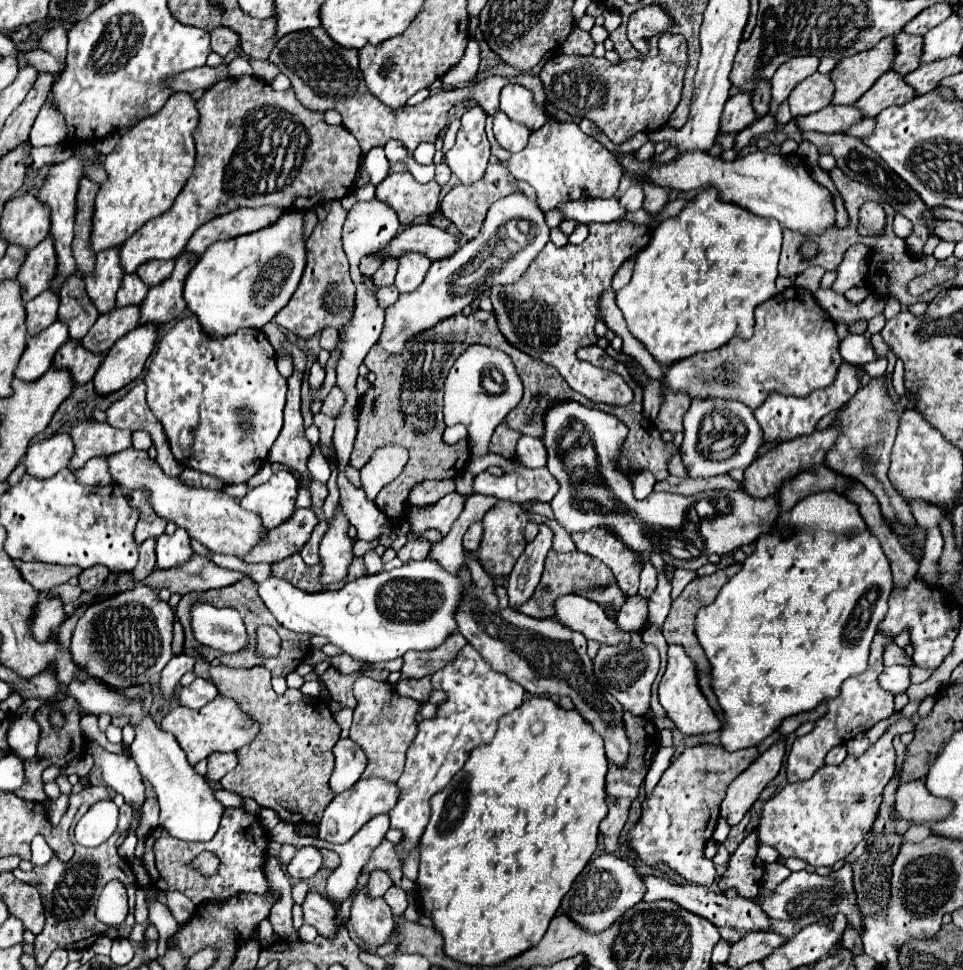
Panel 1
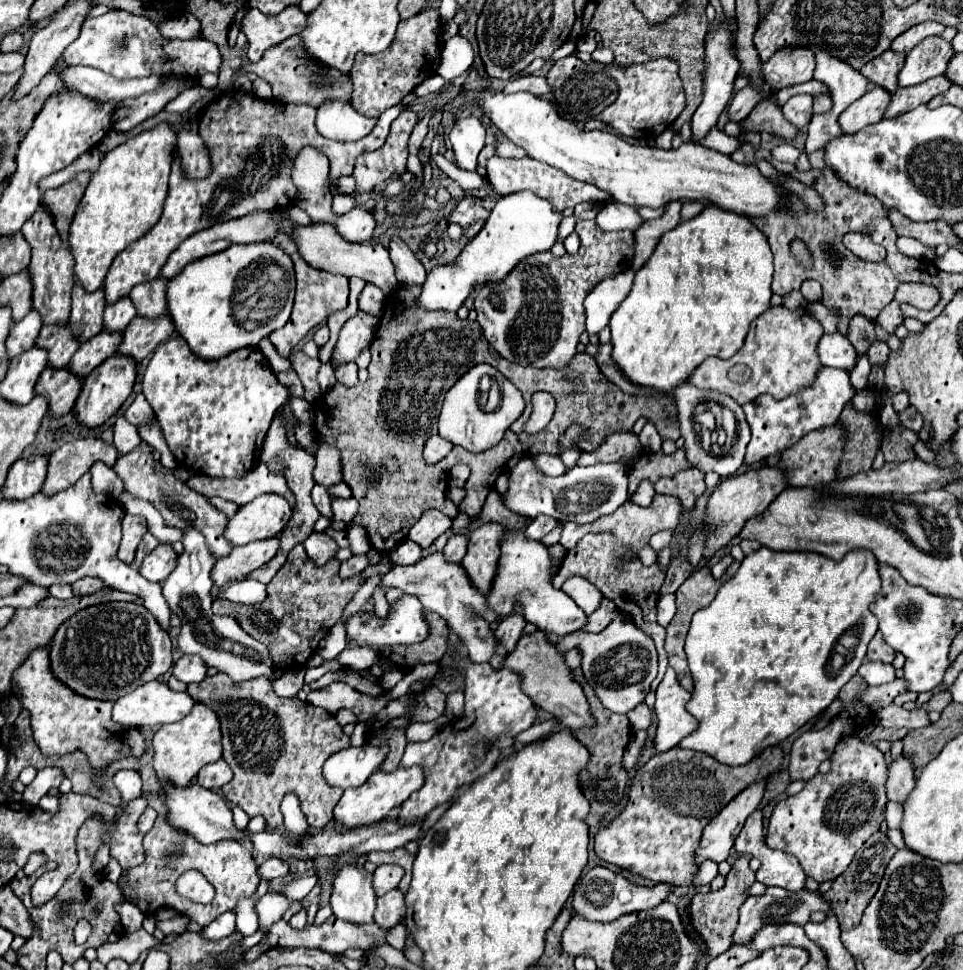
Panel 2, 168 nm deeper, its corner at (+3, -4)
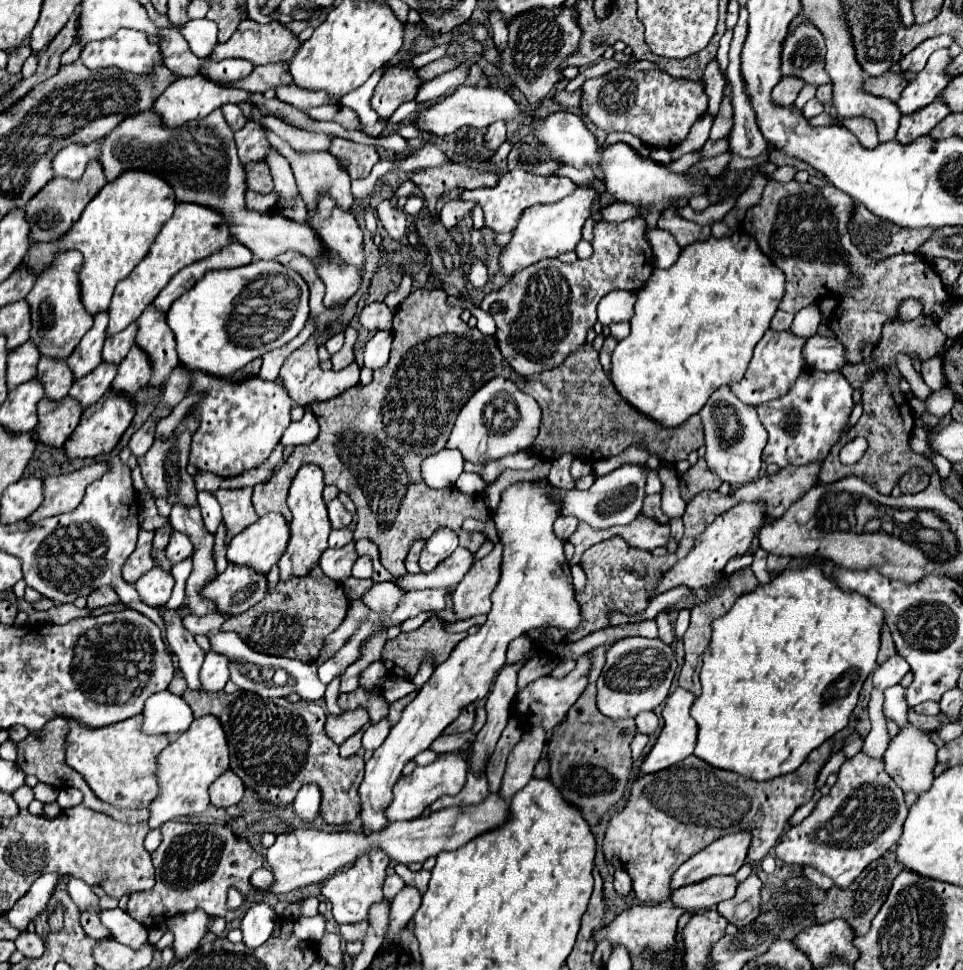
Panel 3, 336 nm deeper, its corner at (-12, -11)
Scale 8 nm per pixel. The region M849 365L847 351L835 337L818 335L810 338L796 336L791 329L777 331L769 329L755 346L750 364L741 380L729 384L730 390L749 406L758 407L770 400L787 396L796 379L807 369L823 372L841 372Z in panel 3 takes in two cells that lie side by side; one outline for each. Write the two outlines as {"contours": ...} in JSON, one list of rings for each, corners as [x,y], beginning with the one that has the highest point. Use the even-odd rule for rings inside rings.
{"contours":[[[[769,329],[756,344],[745,375],[741,380],[729,384],[730,390],[742,402],[753,407],[787,396],[796,379],[809,369],[804,359],[805,344],[806,338],[796,336],[791,329],[783,331]]],[[[817,333],[806,339],[803,351],[809,369],[841,372],[849,365],[846,348],[835,337],[824,337]]]]}

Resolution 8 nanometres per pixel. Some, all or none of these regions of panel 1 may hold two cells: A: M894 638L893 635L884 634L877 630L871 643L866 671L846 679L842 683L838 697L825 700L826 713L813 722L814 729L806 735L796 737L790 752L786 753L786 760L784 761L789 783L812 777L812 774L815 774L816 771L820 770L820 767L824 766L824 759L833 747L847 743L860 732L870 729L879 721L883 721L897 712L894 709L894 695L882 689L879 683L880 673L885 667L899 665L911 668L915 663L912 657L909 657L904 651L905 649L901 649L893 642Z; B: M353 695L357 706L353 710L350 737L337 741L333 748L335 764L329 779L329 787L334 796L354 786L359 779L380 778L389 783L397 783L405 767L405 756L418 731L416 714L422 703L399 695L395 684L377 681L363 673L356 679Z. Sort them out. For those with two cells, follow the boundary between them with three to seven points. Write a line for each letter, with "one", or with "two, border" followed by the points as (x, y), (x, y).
A: two, border (892, 642), (883, 651), (882, 663), (885, 666)
B: two, border (348, 738), (351, 738), (365, 755), (366, 765), (360, 775), (361, 777)

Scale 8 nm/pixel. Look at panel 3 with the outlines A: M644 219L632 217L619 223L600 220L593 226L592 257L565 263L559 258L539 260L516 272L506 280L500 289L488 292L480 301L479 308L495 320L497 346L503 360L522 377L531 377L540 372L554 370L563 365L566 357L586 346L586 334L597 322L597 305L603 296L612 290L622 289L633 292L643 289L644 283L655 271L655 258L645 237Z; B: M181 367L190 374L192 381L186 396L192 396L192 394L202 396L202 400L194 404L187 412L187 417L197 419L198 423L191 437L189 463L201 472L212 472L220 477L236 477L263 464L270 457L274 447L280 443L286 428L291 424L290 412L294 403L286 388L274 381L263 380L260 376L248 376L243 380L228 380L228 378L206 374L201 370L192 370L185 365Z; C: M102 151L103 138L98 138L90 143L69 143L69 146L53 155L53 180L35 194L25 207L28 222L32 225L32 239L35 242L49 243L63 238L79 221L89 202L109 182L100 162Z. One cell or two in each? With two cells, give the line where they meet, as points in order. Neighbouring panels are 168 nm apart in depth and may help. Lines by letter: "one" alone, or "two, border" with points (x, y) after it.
A: one
B: one
C: two, border (99, 161), (93, 160), (78, 180), (69, 180), (66, 177), (53, 178)

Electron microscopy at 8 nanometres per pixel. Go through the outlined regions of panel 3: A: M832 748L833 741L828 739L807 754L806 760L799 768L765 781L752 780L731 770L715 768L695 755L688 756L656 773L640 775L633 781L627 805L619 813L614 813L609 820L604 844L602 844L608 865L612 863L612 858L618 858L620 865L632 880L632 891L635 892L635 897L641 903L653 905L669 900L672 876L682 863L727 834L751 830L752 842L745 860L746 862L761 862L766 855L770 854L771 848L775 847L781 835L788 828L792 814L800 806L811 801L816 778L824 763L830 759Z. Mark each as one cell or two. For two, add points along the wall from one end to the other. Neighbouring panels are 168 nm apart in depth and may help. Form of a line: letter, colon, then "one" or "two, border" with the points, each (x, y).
A: one

